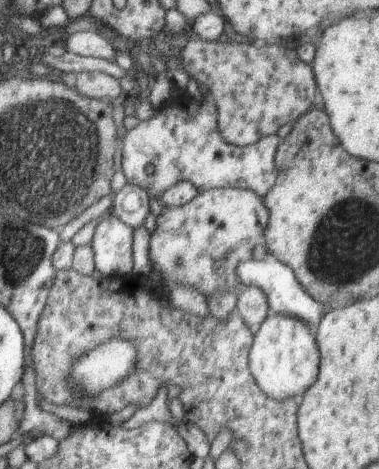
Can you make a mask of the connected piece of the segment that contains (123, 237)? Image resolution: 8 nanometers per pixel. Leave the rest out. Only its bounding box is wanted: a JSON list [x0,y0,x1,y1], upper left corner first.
[91,211,133,276]

